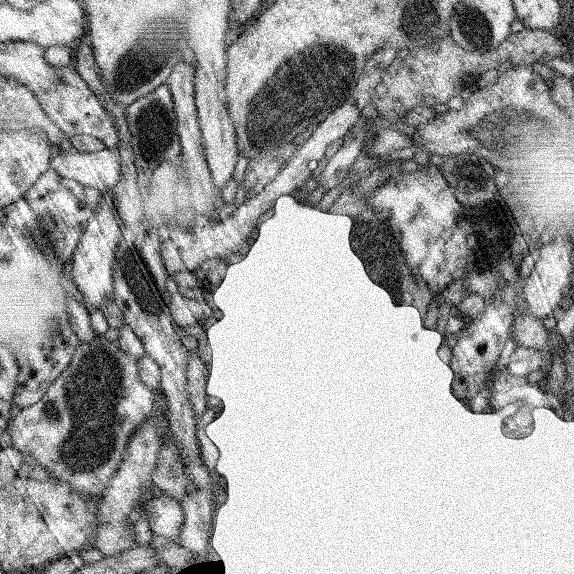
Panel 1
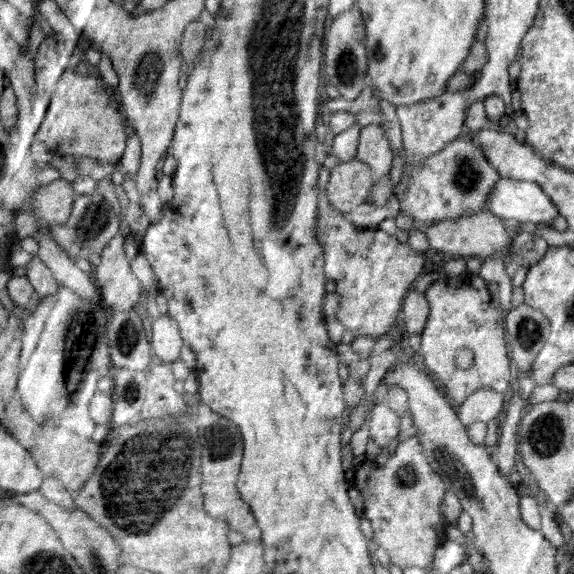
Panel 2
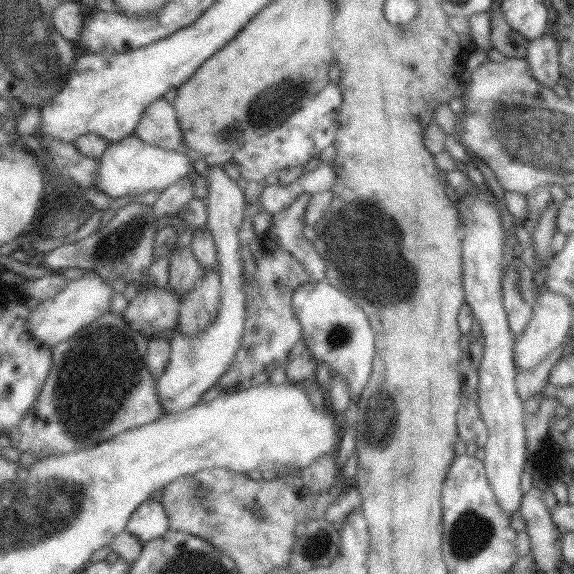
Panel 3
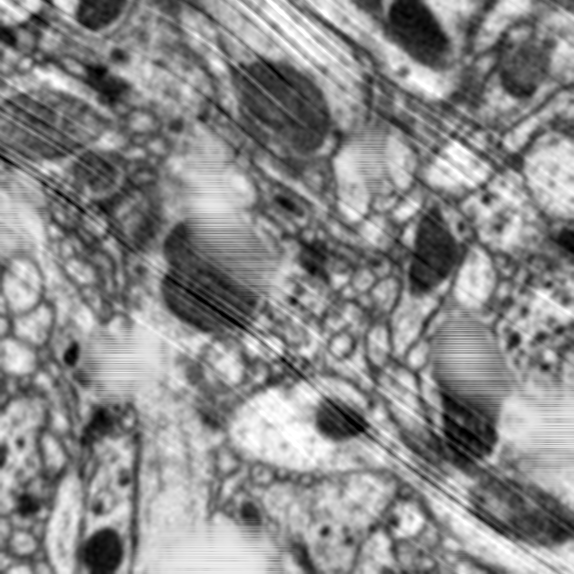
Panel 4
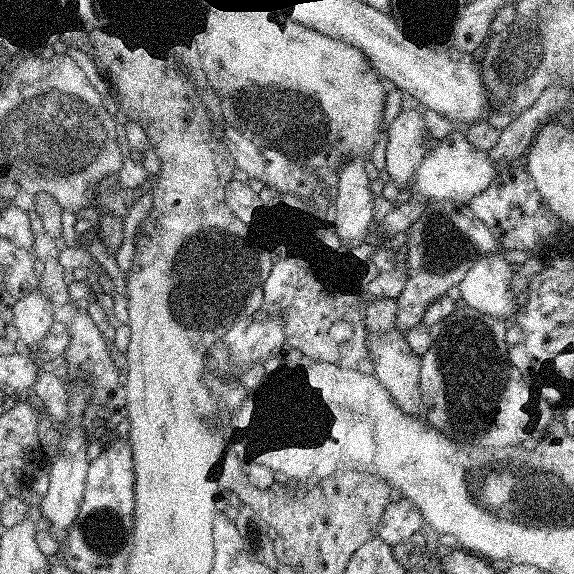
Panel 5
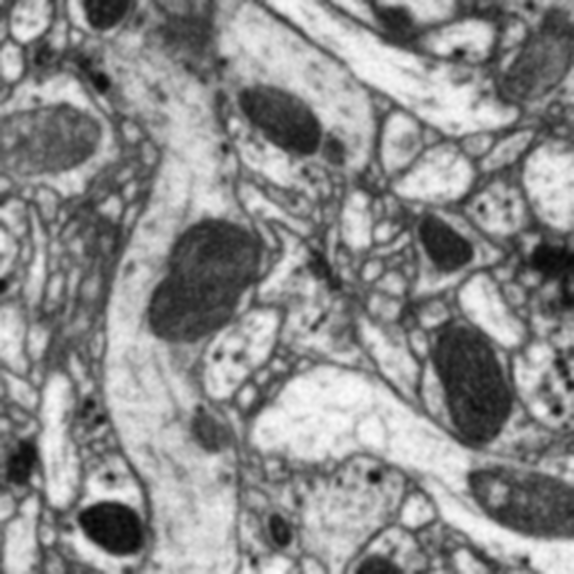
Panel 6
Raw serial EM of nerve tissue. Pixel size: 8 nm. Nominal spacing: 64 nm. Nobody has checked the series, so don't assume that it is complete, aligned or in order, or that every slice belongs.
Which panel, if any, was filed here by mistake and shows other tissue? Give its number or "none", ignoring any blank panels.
2

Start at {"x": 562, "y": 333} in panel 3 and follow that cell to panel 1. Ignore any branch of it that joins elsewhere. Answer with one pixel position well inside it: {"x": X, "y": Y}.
{"x": 544, "y": 287}

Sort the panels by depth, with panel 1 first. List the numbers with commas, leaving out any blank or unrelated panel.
1, 4, 5, 6, 3

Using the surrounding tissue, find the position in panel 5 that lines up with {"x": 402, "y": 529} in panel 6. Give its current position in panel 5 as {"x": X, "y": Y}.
{"x": 382, "y": 545}

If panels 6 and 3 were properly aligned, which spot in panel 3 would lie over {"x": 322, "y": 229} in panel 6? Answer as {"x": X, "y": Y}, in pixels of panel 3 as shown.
{"x": 259, "y": 200}

